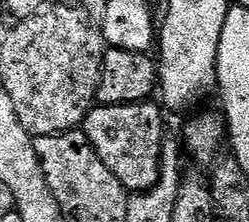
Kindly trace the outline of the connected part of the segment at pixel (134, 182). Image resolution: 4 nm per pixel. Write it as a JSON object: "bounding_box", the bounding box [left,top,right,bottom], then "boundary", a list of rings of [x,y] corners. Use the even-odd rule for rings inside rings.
{"bounding_box":[82,100,166,192],"boundary":[[[152,100],[125,106],[96,104],[84,118],[82,129],[102,164],[118,176],[120,183],[129,192],[143,192],[154,189],[160,179],[160,157],[166,137],[164,118],[165,111]]]}

